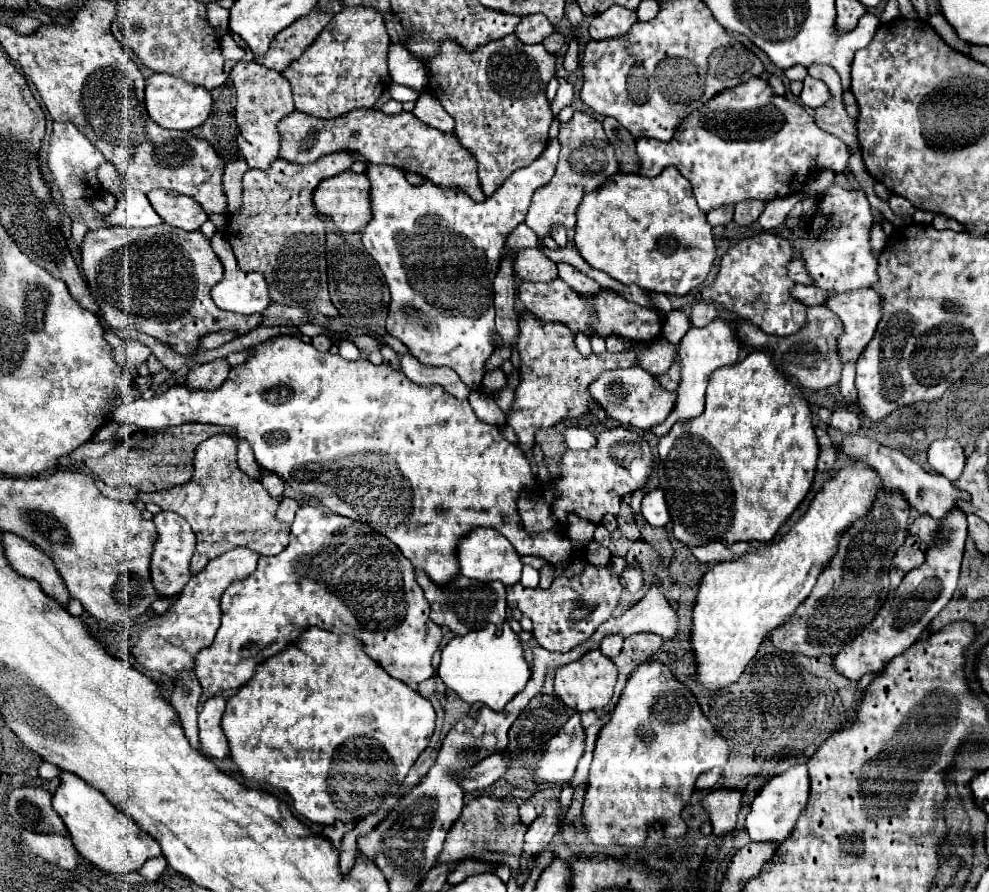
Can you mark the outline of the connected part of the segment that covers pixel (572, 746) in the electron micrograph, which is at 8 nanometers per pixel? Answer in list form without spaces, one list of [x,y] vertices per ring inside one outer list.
[[[574,711],[566,721],[566,725],[548,741],[542,755],[532,763],[532,769],[536,771],[534,773],[536,781],[570,781],[574,777],[580,757],[584,755],[584,747],[586,747],[586,731],[580,723],[580,713]]]

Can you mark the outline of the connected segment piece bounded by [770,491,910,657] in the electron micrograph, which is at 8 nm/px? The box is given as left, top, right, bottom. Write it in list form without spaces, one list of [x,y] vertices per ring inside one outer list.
[[[880,491],[880,497],[876,499],[872,511],[864,517],[858,519],[840,539],[840,551],[828,563],[828,567],[820,573],[820,579],[816,587],[812,589],[812,595],[796,609],[796,615],[784,625],[780,625],[776,631],[772,631],[770,639],[774,647],[786,651],[786,653],[802,653],[808,657],[820,657],[820,655],[838,655],[860,631],[876,617],[880,607],[884,605],[884,599],[888,597],[890,583],[888,583],[888,569],[892,563],[892,557],[896,549],[904,543],[908,537],[908,515],[910,507],[908,501],[902,495],[896,495],[896,491]]]

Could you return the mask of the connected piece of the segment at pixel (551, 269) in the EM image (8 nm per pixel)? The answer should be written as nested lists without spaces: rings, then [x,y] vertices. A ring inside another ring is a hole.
[[[522,249],[516,257],[514,271],[522,281],[540,281],[548,283],[558,277],[556,263],[550,261],[542,251],[538,249]]]

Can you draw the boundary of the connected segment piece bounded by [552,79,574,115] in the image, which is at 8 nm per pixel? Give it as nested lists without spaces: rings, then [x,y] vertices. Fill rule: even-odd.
[[[560,79],[560,87],[558,87],[558,93],[552,101],[552,111],[554,115],[558,115],[564,107],[568,107],[572,103],[572,85],[566,81],[566,79]]]

